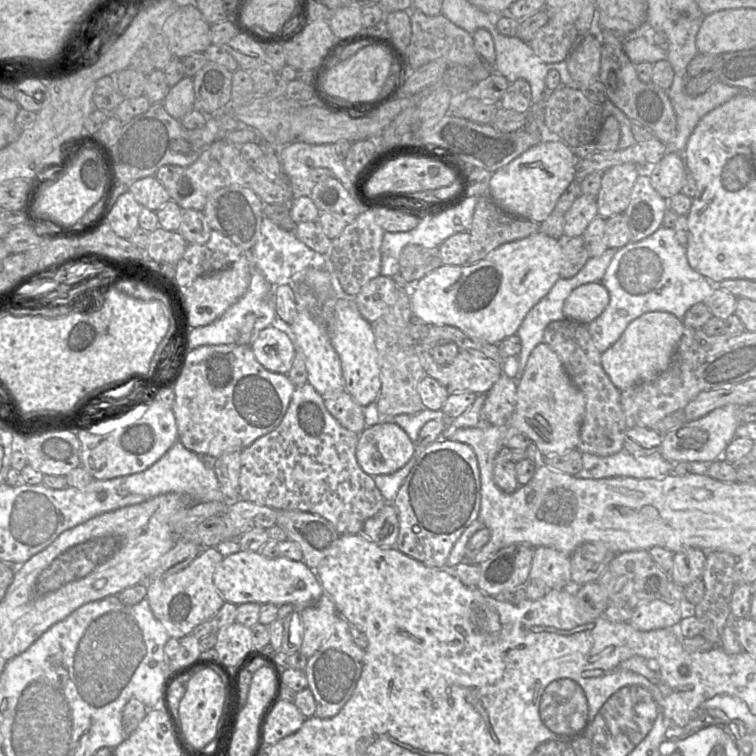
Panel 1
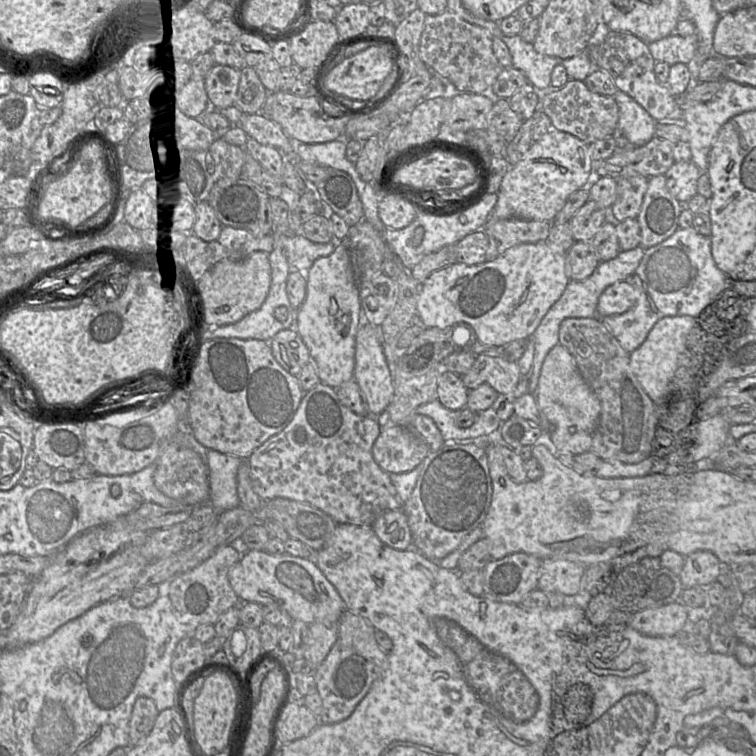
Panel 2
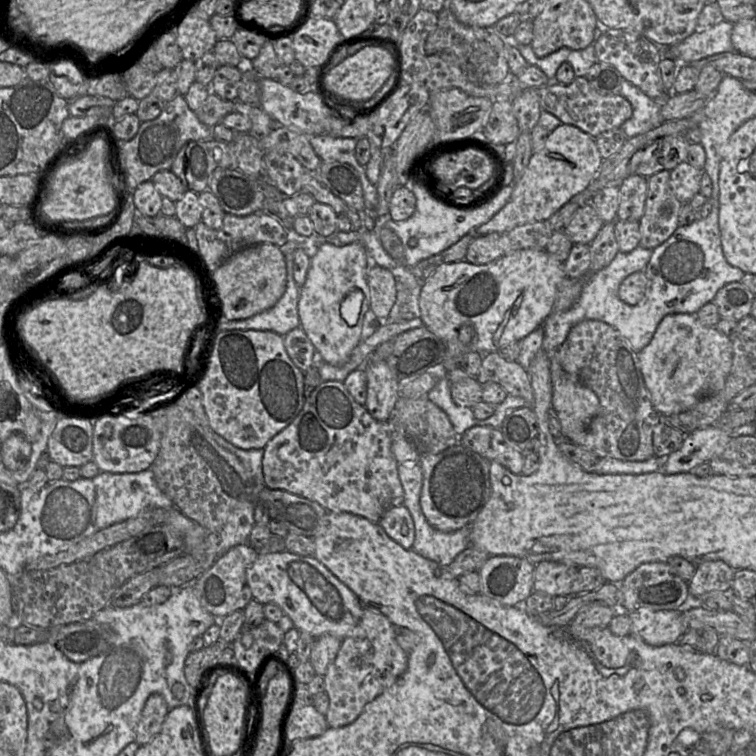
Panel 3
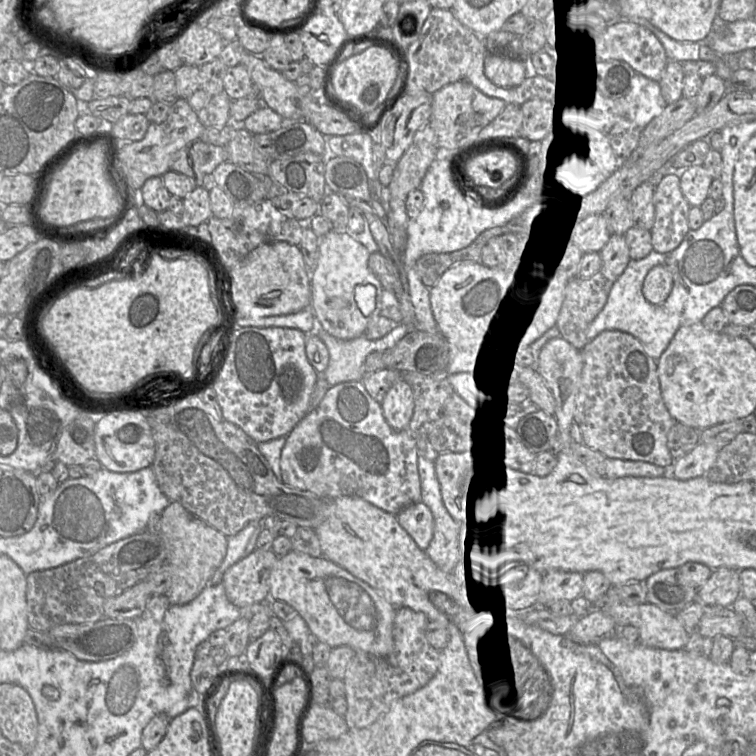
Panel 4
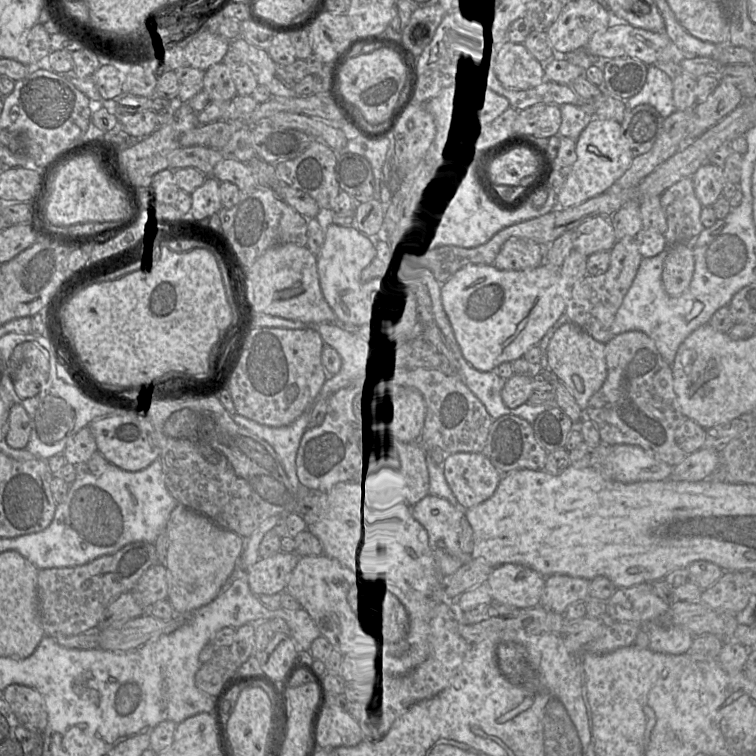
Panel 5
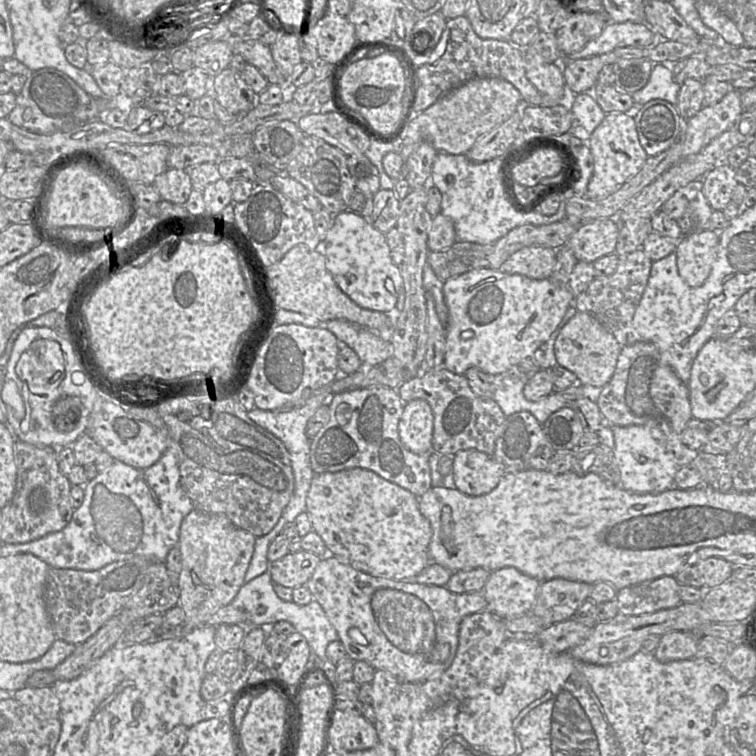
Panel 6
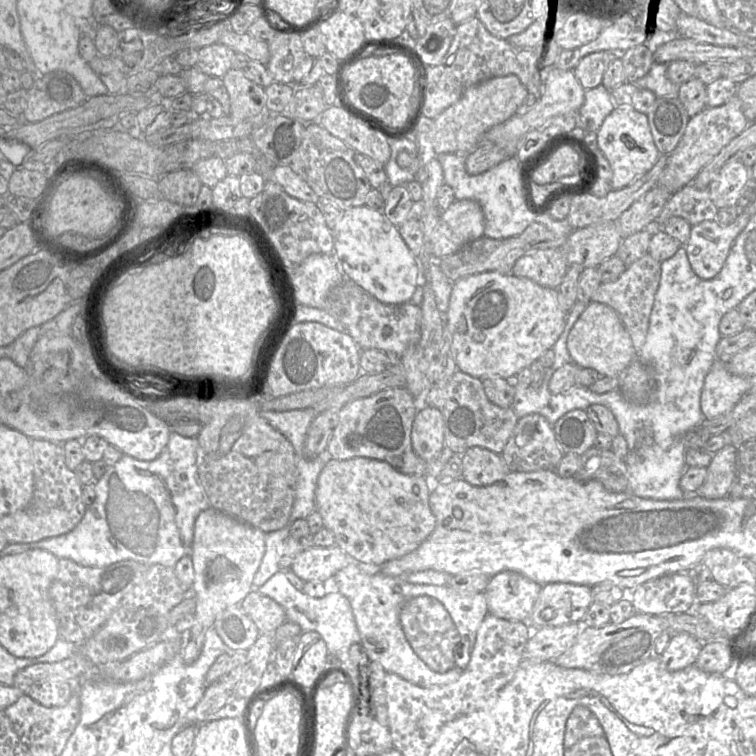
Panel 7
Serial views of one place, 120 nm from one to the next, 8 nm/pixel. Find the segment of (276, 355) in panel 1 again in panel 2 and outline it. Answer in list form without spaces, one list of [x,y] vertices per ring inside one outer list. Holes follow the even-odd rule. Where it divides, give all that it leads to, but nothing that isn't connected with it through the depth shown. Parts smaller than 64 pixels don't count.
[[[293,329],[279,331],[269,344],[276,361],[291,375],[297,376],[311,360],[307,346]]]

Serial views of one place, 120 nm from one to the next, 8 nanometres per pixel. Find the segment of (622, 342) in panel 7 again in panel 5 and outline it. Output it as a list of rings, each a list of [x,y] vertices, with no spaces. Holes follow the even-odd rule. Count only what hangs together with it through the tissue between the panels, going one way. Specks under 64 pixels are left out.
[[[567,322],[554,333],[548,344],[547,365],[584,411],[590,398],[600,390],[607,377],[605,344]]]

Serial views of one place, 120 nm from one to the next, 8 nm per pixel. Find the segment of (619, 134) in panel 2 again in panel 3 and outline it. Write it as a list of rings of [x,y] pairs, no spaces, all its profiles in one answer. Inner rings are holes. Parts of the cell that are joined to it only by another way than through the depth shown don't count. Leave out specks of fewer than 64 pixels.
[[[623,81],[620,95],[624,96],[632,107],[631,117],[620,127],[628,139],[649,132],[663,122],[660,109],[665,99],[651,99],[628,81]]]

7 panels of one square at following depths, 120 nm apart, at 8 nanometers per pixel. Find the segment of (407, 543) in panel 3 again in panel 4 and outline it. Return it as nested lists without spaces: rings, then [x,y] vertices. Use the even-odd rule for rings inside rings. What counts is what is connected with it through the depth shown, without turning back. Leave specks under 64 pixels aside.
[[[419,501],[396,515],[398,523],[413,538],[418,547],[425,551],[434,533],[434,518],[429,507]]]

